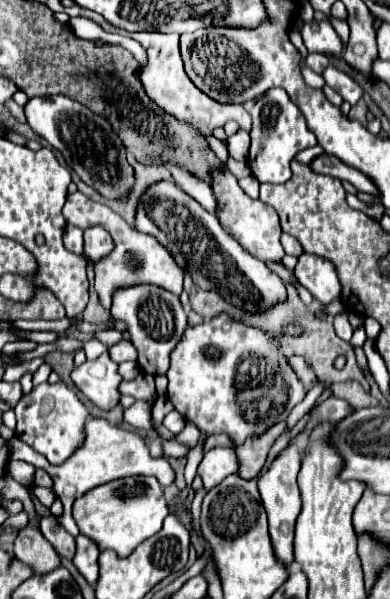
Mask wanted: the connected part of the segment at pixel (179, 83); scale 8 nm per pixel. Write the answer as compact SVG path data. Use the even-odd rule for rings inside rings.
M143 31L128 34L138 40L148 52L148 66L140 70L140 82L146 88L146 94L166 112L174 114L180 120L186 120L190 126L200 130L200 134L212 132L216 126L224 126L228 120L239 122L241 129L250 132L252 120L249 113L238 104L222 104L200 92L184 72L184 64L178 48L178 34L160 34L156 31Z

